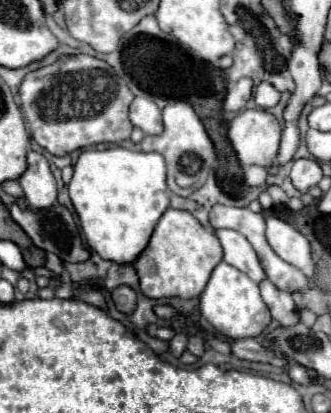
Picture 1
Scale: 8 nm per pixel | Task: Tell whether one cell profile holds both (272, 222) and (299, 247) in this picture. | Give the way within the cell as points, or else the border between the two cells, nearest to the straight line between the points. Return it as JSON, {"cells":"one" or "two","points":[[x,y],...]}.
{"cells":"one","points":[[290,233]]}

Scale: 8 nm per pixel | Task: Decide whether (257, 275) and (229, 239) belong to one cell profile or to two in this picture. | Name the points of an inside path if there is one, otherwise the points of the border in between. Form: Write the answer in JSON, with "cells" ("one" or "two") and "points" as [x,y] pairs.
{"cells":"one","points":[[256,269]]}

